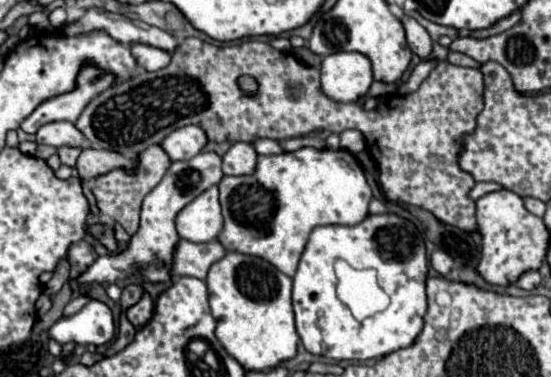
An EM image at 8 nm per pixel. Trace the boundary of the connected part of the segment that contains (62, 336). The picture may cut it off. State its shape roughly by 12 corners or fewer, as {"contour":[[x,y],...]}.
{"contour":[[89,301],[61,317],[47,337],[61,345],[105,345],[111,309]]}

